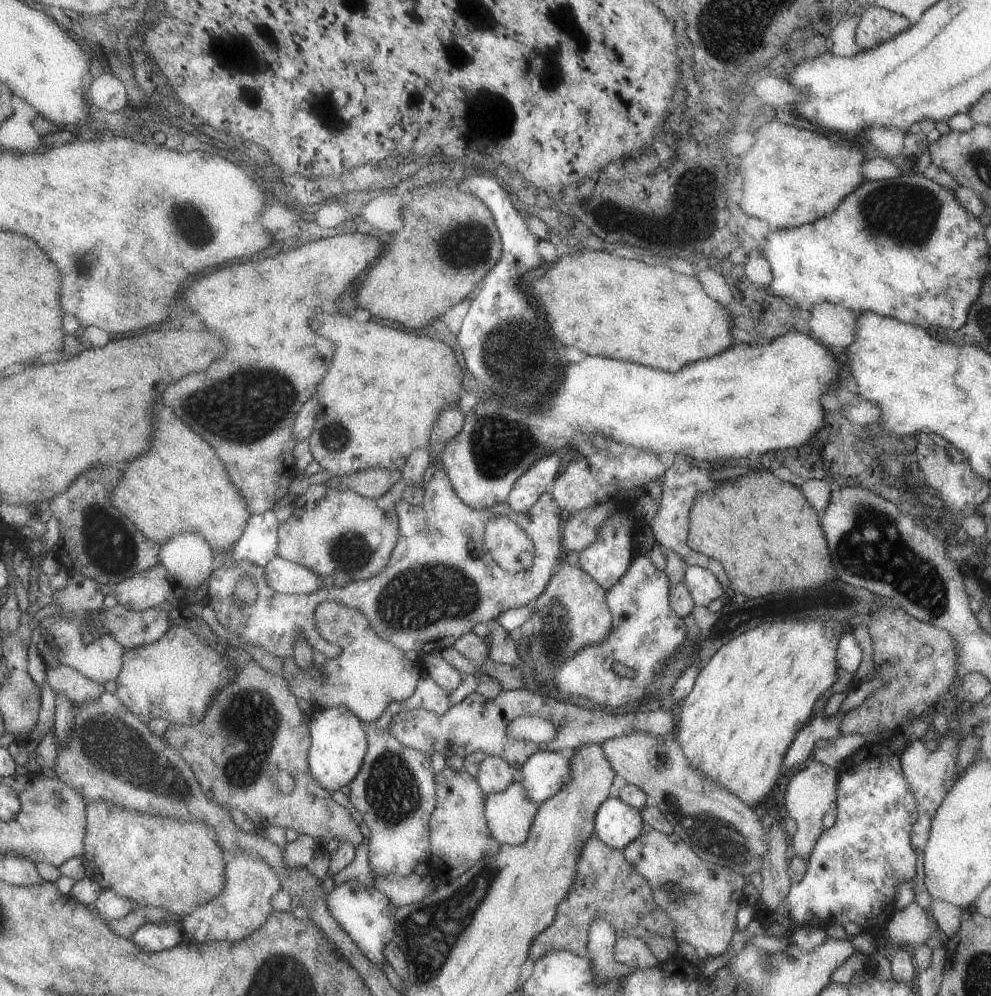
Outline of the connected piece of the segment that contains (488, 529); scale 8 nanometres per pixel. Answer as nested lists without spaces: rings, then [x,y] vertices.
[[[495,516],[483,522],[482,545],[499,568],[508,573],[524,572],[533,564],[532,541],[507,516]]]

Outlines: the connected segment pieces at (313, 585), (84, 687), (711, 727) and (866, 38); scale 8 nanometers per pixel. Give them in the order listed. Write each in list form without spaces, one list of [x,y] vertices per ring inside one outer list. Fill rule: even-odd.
[[[278,555],[267,562],[263,572],[267,586],[278,593],[308,595],[322,587],[317,574]]]
[[[65,665],[46,667],[45,680],[54,694],[63,692],[65,698],[73,705],[82,705],[85,702],[97,701],[104,693],[103,685],[89,680],[86,676],[79,674],[77,670]]]
[[[793,619],[771,624],[759,624],[759,626],[750,628],[747,632],[743,632],[743,634],[740,634],[737,638],[733,638],[733,640],[730,640],[727,644],[721,646],[719,650],[716,650],[715,654],[707,661],[707,664],[700,669],[690,692],[675,708],[676,726],[673,737],[681,747],[681,752],[683,752],[683,756],[687,758],[689,766],[691,766],[693,770],[701,772],[707,780],[717,782],[717,786],[721,786],[721,788],[729,790],[731,794],[735,794],[735,796],[737,796],[741,802],[745,802],[749,808],[758,809],[762,802],[769,799],[775,780],[783,774],[783,758],[785,758],[785,754],[787,754],[787,750],[789,750],[789,744],[795,740],[797,732],[799,732],[799,729],[804,723],[810,720],[809,716],[811,716],[811,712],[813,712],[815,700],[817,700],[819,694],[823,694],[823,692],[835,682],[838,668],[837,661],[835,660],[835,648],[842,633],[842,625],[833,619]]]
[[[869,3],[869,8],[861,14],[857,23],[855,44],[861,51],[871,50],[907,30],[909,26],[911,24],[907,18]]]

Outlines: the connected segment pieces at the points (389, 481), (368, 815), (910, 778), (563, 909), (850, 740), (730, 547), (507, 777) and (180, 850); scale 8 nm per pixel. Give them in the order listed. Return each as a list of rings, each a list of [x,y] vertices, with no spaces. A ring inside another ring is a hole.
[[[372,468],[347,475],[334,476],[326,481],[331,490],[351,490],[368,499],[376,499],[401,479],[400,470]]]
[[[424,674],[417,680],[415,690],[407,700],[390,702],[379,718],[365,724],[367,752],[359,772],[348,784],[348,797],[356,817],[362,819],[369,828],[368,864],[372,872],[379,876],[407,876],[420,866],[420,862],[427,860],[428,824],[436,804],[434,774],[429,756],[397,742],[389,734],[388,724],[394,714],[405,710],[425,709],[441,716],[451,706],[451,695],[451,692],[445,692]]]
[[[948,731],[940,735],[942,744],[930,752],[924,744],[922,739],[913,739],[910,741],[903,752],[899,755],[901,772],[903,772],[904,779],[907,782],[907,788],[911,790],[913,798],[917,802],[917,811],[919,816],[911,825],[911,848],[915,852],[924,852],[926,842],[930,833],[930,822],[935,816],[937,807],[943,798],[947,796],[947,792],[951,790],[951,786],[957,782],[956,756],[959,749],[959,742],[961,738],[956,734],[956,731]]]
[[[591,834],[585,842],[575,864],[577,881],[567,890],[567,896],[557,904],[553,922],[533,937],[527,965],[549,954],[551,951],[569,951],[580,957],[587,957],[587,928],[591,920],[605,920],[615,931],[615,938],[638,938],[647,942],[651,937],[665,940],[675,939],[675,928],[671,918],[655,904],[650,884],[633,870],[625,860],[622,849],[613,849]]]
[[[839,734],[833,740],[829,739],[827,742],[820,743],[812,752],[813,760],[838,769],[847,756],[856,754],[856,750],[865,744],[865,738],[861,734]]]
[[[759,468],[757,474],[747,474],[731,482],[723,482],[713,492],[695,494],[687,520],[687,544],[691,550],[723,566],[728,578],[728,594],[741,593],[746,599],[754,599],[755,596],[793,592],[801,588],[817,590],[835,576],[818,516],[796,485],[781,481],[770,471]]]
[[[486,755],[479,763],[475,782],[479,784],[483,796],[503,792],[514,780],[517,773],[503,758]]]
[[[103,799],[86,801],[86,823],[83,837],[83,856],[93,862],[103,880],[102,886],[119,896],[133,900],[139,906],[163,908],[167,914],[186,917],[195,906],[207,904],[225,886],[223,876],[223,850],[217,842],[215,831],[205,822],[175,820],[143,814],[141,811],[119,808]]]

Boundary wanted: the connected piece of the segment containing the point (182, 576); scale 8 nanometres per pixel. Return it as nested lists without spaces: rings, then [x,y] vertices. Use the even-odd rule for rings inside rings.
[[[179,532],[159,545],[159,563],[165,567],[170,580],[179,583],[186,592],[197,590],[201,584],[208,584],[211,574],[212,550],[199,534]]]

